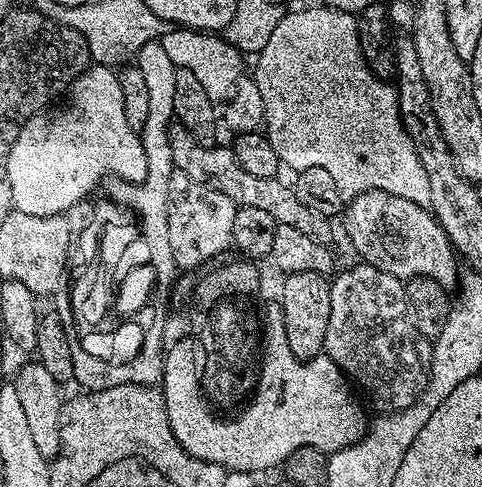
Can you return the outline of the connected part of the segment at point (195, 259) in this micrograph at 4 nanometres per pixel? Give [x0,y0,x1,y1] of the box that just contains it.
[168,169,236,271]

